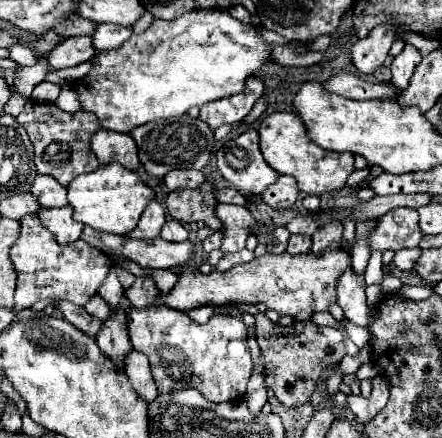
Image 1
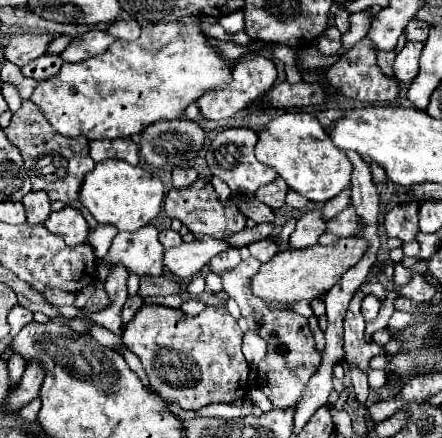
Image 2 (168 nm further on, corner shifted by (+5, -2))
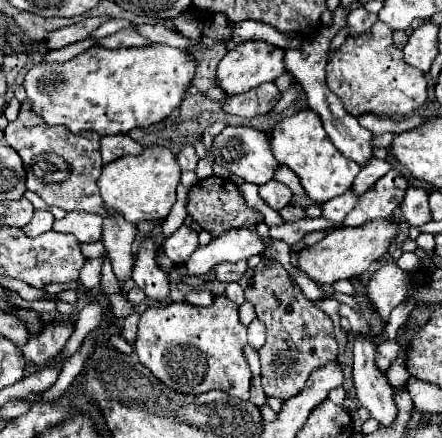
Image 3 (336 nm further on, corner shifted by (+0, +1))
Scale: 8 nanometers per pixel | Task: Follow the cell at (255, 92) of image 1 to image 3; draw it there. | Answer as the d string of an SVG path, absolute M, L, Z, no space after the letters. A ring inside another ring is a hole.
M251 39L241 45L235 45L233 49L229 49L229 53L221 59L221 63L217 67L217 85L227 95L237 95L237 93L245 93L253 87L259 87L267 81L275 81L279 75L285 73L283 57L285 57L283 49L269 45L267 41L261 41L261 39Z

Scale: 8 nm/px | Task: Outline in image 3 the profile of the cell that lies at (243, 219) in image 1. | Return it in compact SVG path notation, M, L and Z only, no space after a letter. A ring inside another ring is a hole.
M219 263L219 267L215 267L215 275L219 281L223 283L231 283L231 281L239 281L247 271L247 263Z

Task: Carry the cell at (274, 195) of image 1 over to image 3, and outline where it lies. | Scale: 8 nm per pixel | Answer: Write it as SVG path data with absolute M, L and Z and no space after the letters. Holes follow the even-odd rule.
M269 181L263 187L259 187L259 197L275 211L281 211L285 205L289 205L293 193L287 185L279 183L279 181Z

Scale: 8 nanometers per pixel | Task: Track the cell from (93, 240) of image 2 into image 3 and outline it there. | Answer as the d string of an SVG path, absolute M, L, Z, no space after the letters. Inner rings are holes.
M21 103L19 117L7 125L5 139L21 155L23 167L27 171L25 185L29 191L37 193L49 207L61 207L63 211L87 211L105 215L101 207L103 199L99 195L97 179L101 175L103 163L99 153L101 135L95 131L71 133L67 127L51 127L31 111L31 103ZM41 157L49 165L41 165Z

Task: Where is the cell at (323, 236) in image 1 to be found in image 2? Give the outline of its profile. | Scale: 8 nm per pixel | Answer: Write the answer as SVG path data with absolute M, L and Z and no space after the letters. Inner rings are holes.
M348 206L346 210L342 210L342 214L338 214L336 218L332 218L326 224L326 234L344 234L344 236L354 236L358 234L358 218L354 214L354 208Z

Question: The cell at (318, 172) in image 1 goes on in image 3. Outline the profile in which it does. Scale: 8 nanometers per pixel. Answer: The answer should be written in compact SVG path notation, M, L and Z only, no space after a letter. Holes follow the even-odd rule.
M307 109L307 111L299 111L283 121L279 121L273 129L271 135L271 149L275 159L281 165L287 165L301 181L305 193L317 201L317 203L327 203L335 197L339 197L343 191L347 191L347 187L353 185L357 173L361 171L361 165L357 165L355 161L347 159L327 137L319 115L315 115L315 111Z

